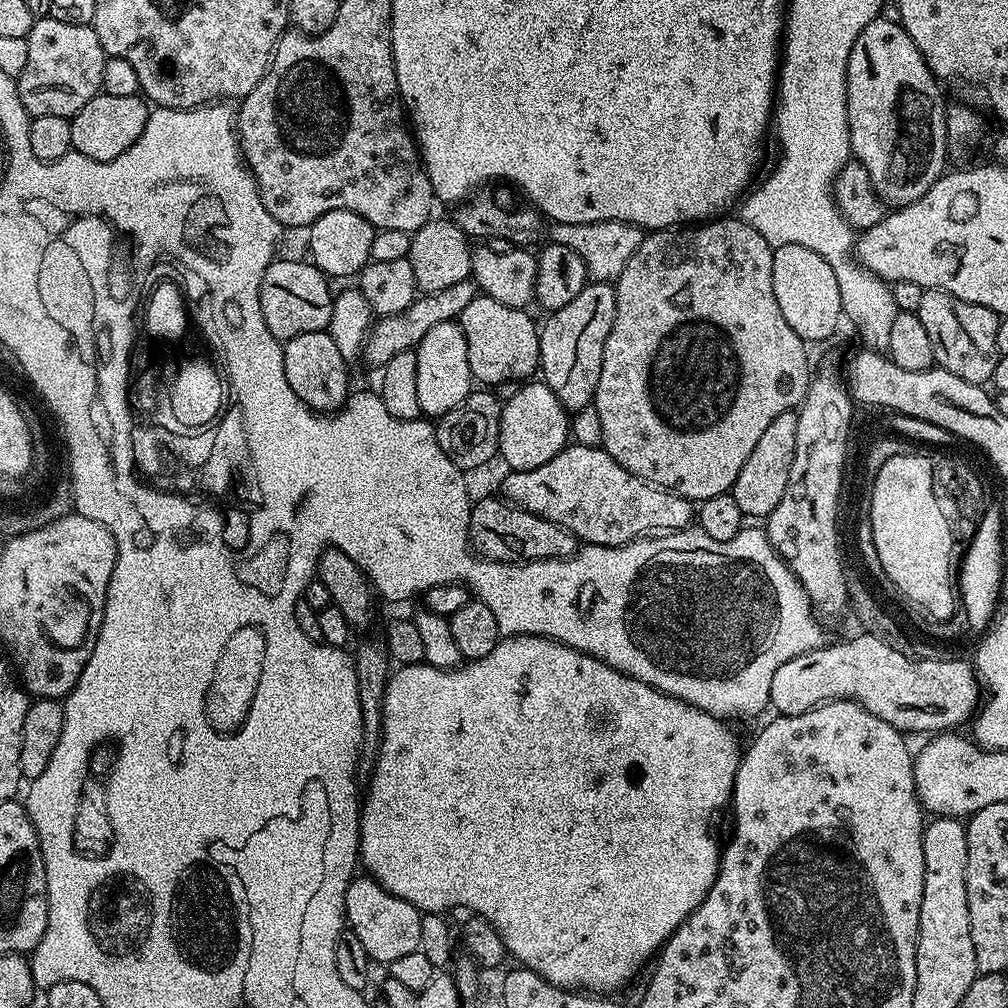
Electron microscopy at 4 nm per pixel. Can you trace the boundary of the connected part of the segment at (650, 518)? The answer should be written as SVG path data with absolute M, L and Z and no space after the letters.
M569 443L550 462L538 466L529 472L507 473L504 480L503 495L518 508L525 508L536 516L554 522L559 528L565 528L577 541L589 544L605 544L608 548L618 548L622 544L629 544L631 540L639 540L655 533L657 530L675 532L689 527L694 520L693 501L667 492L653 484L647 484L642 478L627 472L622 465L614 462L614 458L602 446L582 446Z

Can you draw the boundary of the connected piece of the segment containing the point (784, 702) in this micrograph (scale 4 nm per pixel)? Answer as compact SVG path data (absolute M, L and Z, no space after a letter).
M859 635L845 644L829 643L827 646L811 648L809 652L798 654L798 658L782 662L782 666L774 670L774 678L770 681L769 705L773 709L776 707L775 711L781 716L793 716L806 714L829 700L853 700L870 710L870 714L882 718L882 722L890 722L890 726L905 734L939 734L956 730L964 719L967 721L977 711L982 700L982 688L976 669L969 661L967 664L964 660L914 660L911 655L899 653L876 636Z

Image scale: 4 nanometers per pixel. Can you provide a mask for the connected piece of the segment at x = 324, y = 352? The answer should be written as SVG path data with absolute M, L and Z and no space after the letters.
M326 330L298 334L287 340L284 344L284 365L286 366L286 382L290 382L290 390L294 390L294 394L298 394L301 402L313 412L331 414L342 407L350 395L349 361L342 358L334 338Z

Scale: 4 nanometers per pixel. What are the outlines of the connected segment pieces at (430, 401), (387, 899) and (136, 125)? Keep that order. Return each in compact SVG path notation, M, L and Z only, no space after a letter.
M456 320L438 322L438 326L426 330L426 338L422 338L414 351L418 362L420 411L428 418L445 416L447 412L457 408L474 388L470 358L466 354L466 334Z
M371 878L353 879L344 895L344 918L347 927L358 934L366 954L377 965L387 966L394 958L402 958L405 954L417 951L420 947L421 911L410 902L390 894Z
M101 91L90 98L90 102L86 102L86 106L82 106L76 116L71 117L70 138L73 149L86 154L86 158L110 162L118 158L118 154L126 154L126 150L130 150L130 146L138 142L142 130L146 130L149 111L149 101L139 95L119 96Z

